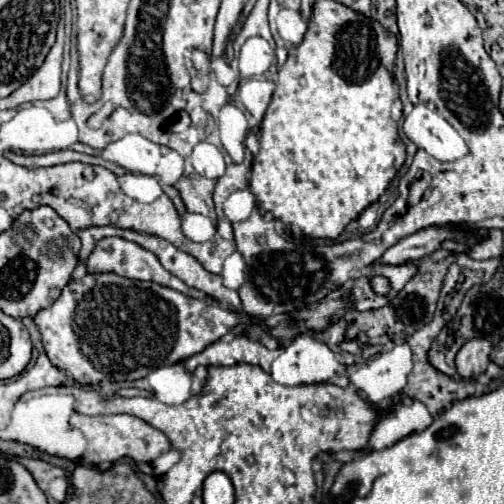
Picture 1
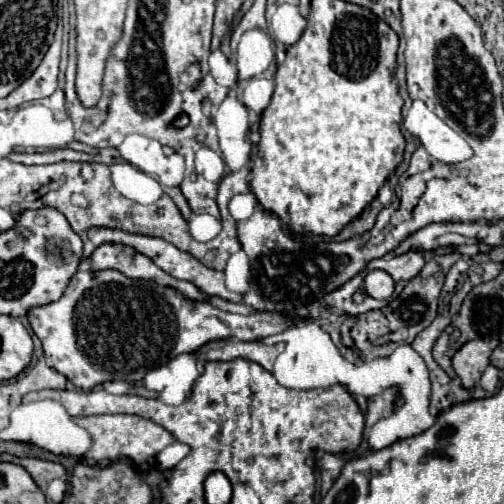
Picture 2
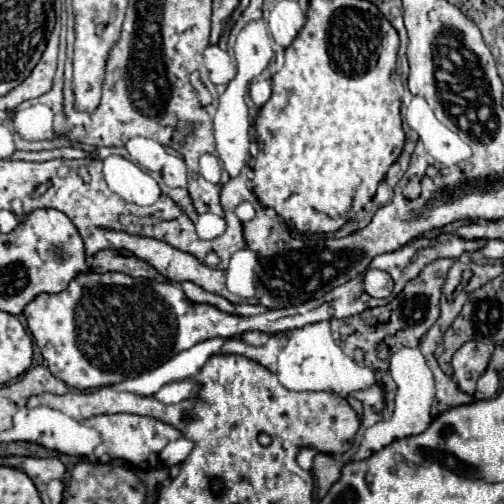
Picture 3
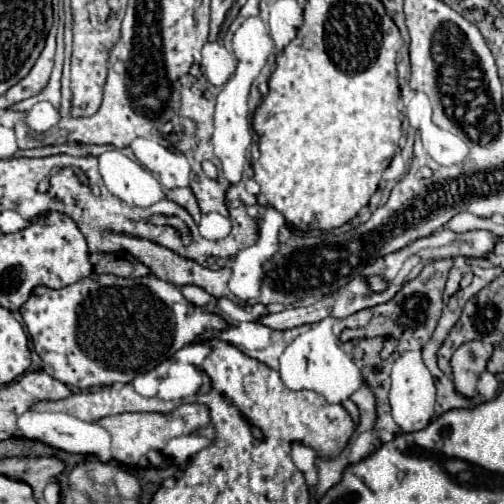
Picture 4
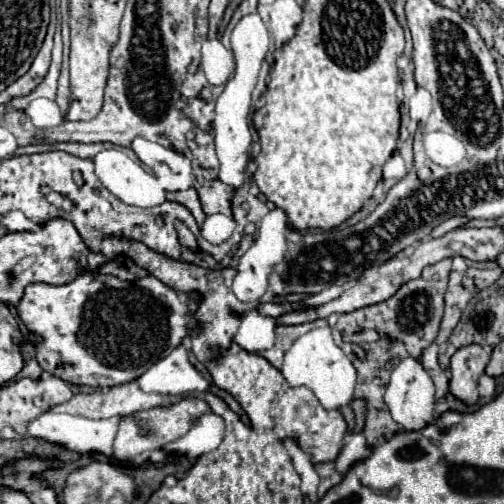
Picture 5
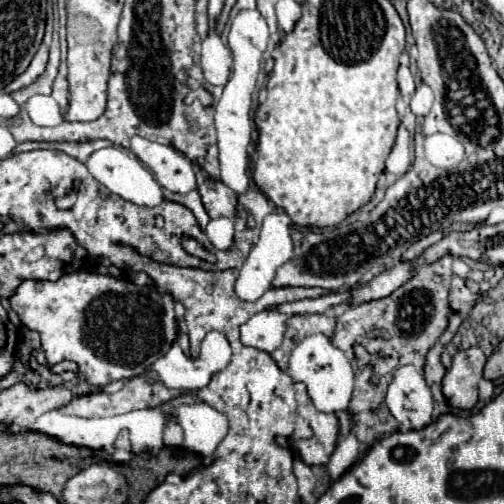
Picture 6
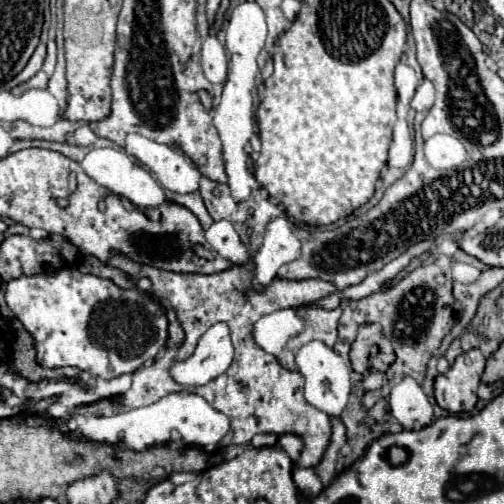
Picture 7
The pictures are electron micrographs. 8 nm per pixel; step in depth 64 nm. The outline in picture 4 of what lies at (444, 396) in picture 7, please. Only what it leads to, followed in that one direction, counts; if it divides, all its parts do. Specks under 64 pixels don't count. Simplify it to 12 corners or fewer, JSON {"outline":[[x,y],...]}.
{"outline":[[466,342],[452,356],[454,388],[474,398],[476,382],[490,352],[482,342]]}

